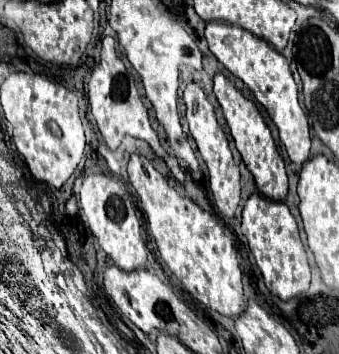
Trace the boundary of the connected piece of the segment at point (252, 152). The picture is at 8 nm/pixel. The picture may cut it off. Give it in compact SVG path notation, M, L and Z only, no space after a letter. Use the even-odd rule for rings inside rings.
M222 74L214 76L214 94L216 94L216 98L218 98L218 102L224 110L224 118L228 122L230 134L236 142L236 148L242 154L242 160L244 160L246 168L252 172L258 190L270 200L284 200L286 194L288 194L288 176L286 176L284 160L280 158L280 154L276 150L276 144L274 144L274 138L270 134L270 128L266 126L266 122L264 122L262 114L258 112L256 104L252 100L244 98L236 90L236 86Z

